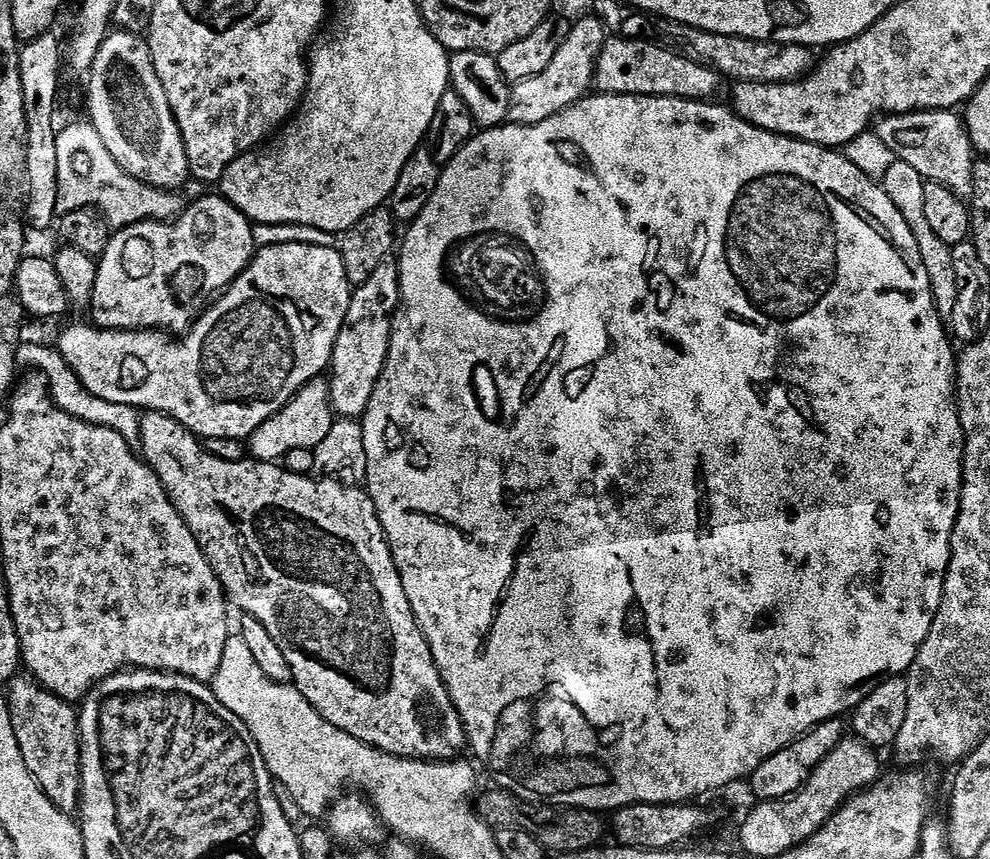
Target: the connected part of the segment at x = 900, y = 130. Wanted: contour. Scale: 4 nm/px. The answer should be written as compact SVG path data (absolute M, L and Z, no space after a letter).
M933 110L908 112L905 116L889 115L883 121L882 139L901 165L909 164L909 169L920 174L925 181L953 190L967 189L972 183L974 145L965 121L961 117L959 120L956 114L952 110Z

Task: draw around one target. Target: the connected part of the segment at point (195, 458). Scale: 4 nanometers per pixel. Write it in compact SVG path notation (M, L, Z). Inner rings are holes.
M157 415L152 425L143 429L142 451L143 459L149 468L156 473L164 491L172 499L180 516L188 524L188 529L196 536L200 549L208 555L216 577L226 593L227 599L233 605L241 608L241 613L253 616L266 630L270 630L270 638L278 642L278 650L282 650L286 662L290 662L292 679L298 685L301 695L316 708L318 714L327 723L332 723L339 731L369 744L370 747L391 755L413 758L427 758L429 761L447 761L457 757L461 748L444 740L441 735L442 718L430 710L432 696L438 704L451 703L450 694L446 690L444 680L436 668L430 646L418 626L412 613L410 602L406 598L406 590L402 586L400 571L392 557L392 546L384 535L384 527L380 524L380 516L371 496L363 487L347 488L336 478L316 478L311 475L300 475L285 470L279 463L241 462L239 460L223 460L212 455L207 447L198 439L195 432L184 427L183 424L172 419L171 416ZM428 686L428 692L421 694L422 689Z

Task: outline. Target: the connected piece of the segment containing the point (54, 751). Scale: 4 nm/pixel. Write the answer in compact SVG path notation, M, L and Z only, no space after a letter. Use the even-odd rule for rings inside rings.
M17 676L8 684L8 701L18 746L39 788L60 812L73 815L79 809L82 795L79 713L69 701L26 678Z

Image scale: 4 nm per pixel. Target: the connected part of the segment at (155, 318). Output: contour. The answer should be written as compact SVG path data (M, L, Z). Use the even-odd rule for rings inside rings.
M215 195L204 196L193 204L191 201L179 216L167 222L132 224L111 233L98 260L96 285L90 305L91 319L99 327L113 330L183 329L189 321L199 317L206 302L223 293L237 276L244 273L258 248L252 237L253 225L223 195Z

